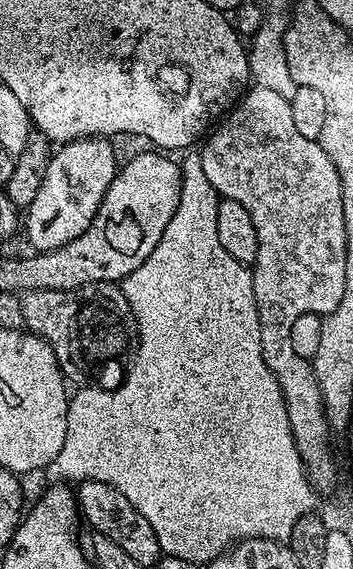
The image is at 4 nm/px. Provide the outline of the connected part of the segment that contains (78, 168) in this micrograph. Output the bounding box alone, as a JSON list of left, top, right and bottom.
[25,136,117,252]

